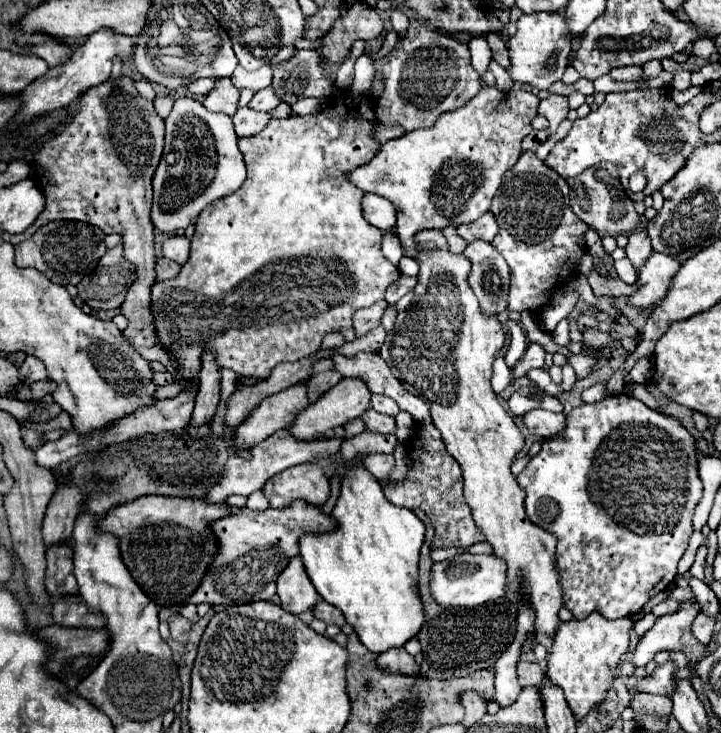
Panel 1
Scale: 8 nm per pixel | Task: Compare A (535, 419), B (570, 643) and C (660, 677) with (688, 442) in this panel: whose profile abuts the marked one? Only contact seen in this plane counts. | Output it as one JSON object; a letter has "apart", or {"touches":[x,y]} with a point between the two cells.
{"A":{"touches":[558,433]},"B":{"touches":[603,615]},"C":"apart"}

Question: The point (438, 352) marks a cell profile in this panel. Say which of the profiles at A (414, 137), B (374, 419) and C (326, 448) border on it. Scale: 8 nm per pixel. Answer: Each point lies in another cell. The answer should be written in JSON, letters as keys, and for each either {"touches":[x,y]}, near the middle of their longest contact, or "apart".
{"A":{"touches":[424,229]},"B":"apart","C":"apart"}

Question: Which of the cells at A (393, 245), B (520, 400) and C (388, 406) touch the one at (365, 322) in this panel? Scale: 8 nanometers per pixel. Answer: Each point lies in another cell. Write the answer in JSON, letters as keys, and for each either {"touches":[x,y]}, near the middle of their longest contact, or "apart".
{"A":"apart","B":"apart","C":"apart"}

